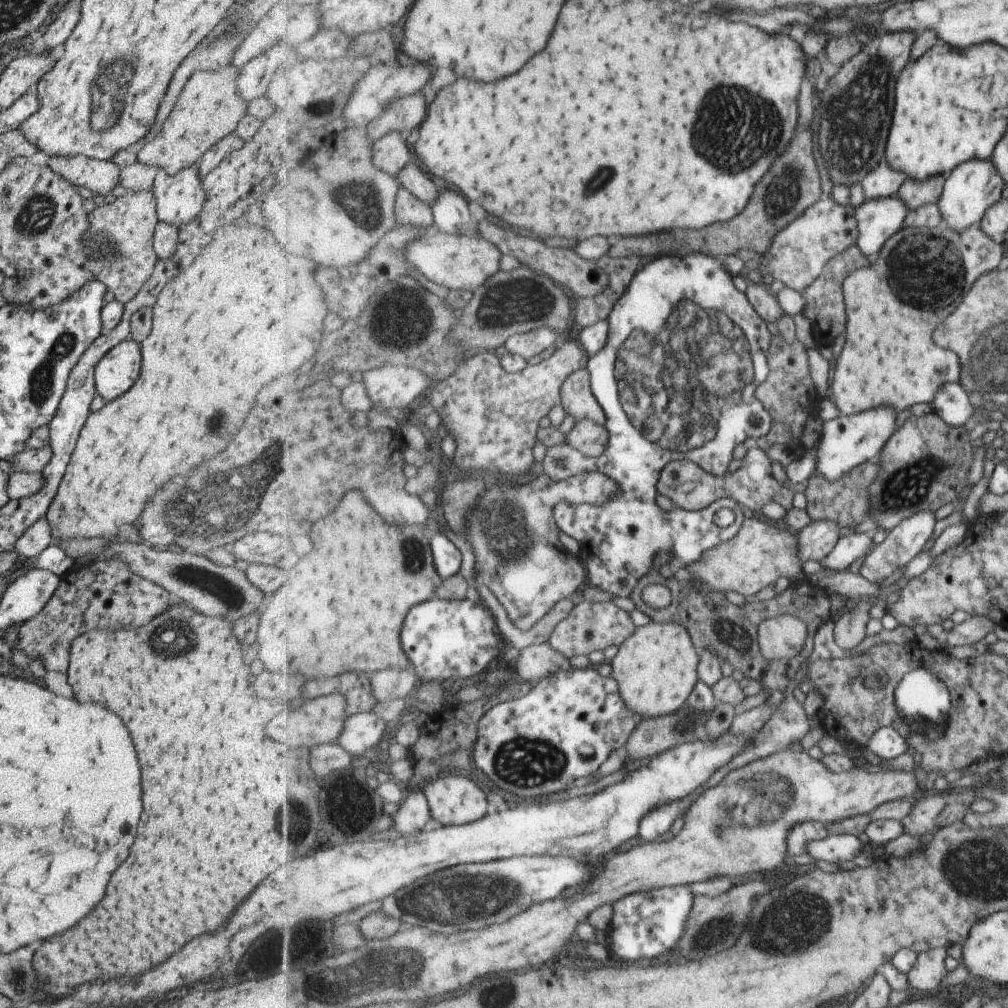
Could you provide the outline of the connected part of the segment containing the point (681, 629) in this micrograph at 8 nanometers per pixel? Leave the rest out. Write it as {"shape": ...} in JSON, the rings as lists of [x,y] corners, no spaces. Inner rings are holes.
{"shape":[[[651,621],[636,627],[609,663],[612,666],[611,674],[619,683],[622,697],[629,708],[643,718],[660,717],[677,713],[687,705],[695,684],[700,681],[700,655],[683,624]]]}

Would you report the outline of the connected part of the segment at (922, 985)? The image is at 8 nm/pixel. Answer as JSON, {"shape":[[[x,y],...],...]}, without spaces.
{"shape":[[[937,947],[918,953],[918,961],[908,974],[913,987],[929,993],[940,988],[939,984],[946,973],[945,949],[945,947]]]}

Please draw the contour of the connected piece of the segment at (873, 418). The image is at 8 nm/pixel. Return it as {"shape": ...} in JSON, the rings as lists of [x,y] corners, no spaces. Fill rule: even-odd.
{"shape":[[[883,405],[856,415],[839,414],[838,417],[823,422],[815,463],[816,470],[823,473],[828,481],[836,481],[856,466],[880,458],[887,441],[898,430],[897,413],[895,407]]]}

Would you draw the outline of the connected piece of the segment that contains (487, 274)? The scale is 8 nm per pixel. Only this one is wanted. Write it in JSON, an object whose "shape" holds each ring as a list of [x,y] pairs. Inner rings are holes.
{"shape":[[[433,228],[423,238],[410,243],[406,258],[428,280],[454,291],[468,291],[471,295],[501,271],[503,253],[496,244],[481,235],[454,235]]]}

